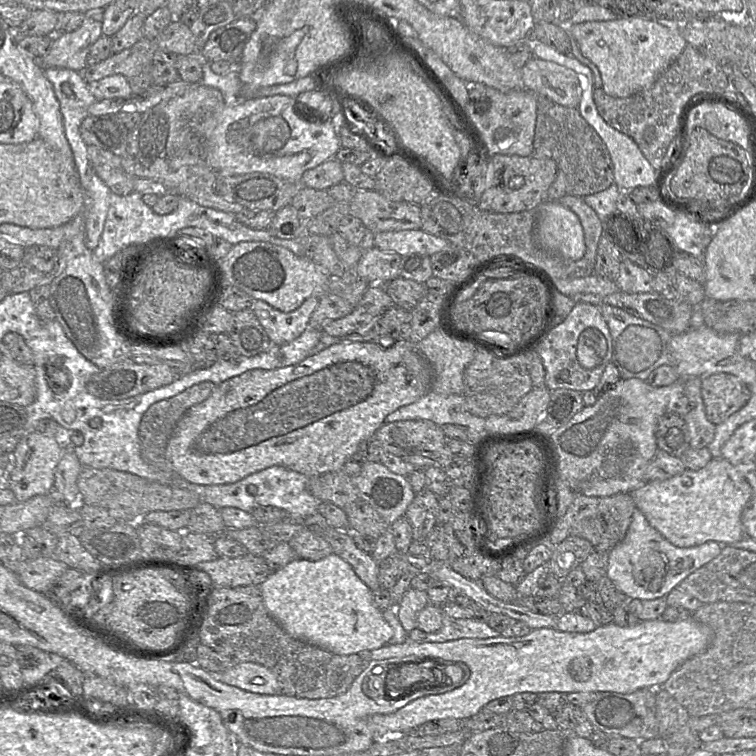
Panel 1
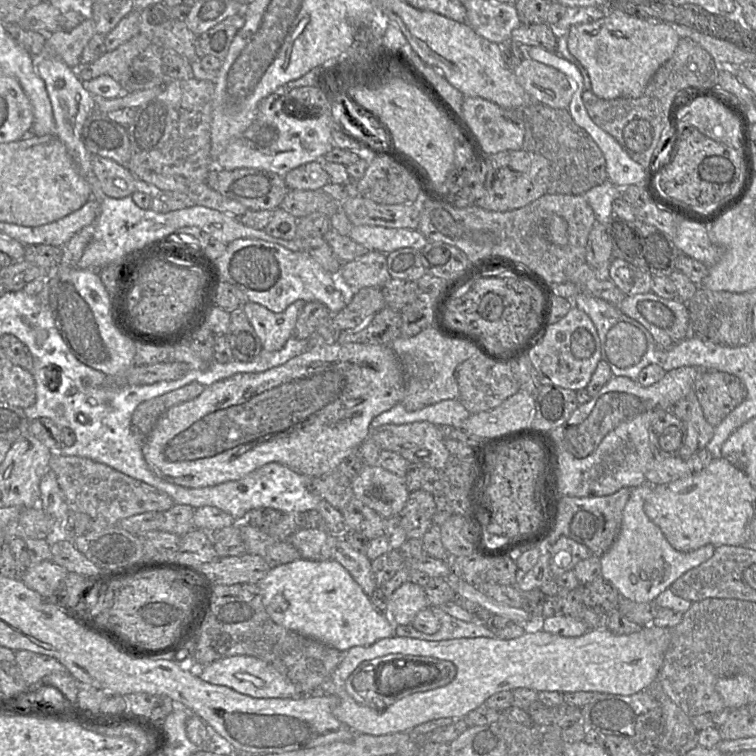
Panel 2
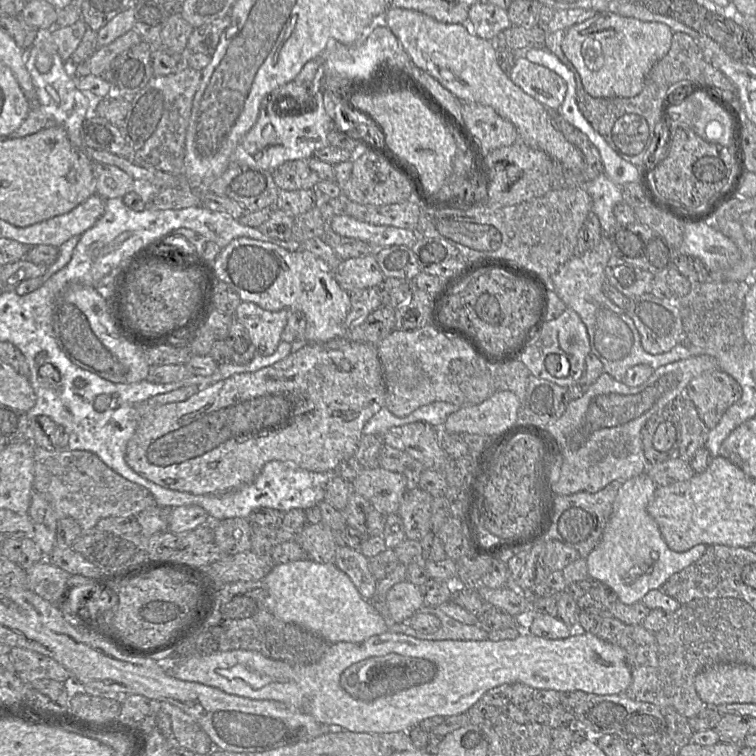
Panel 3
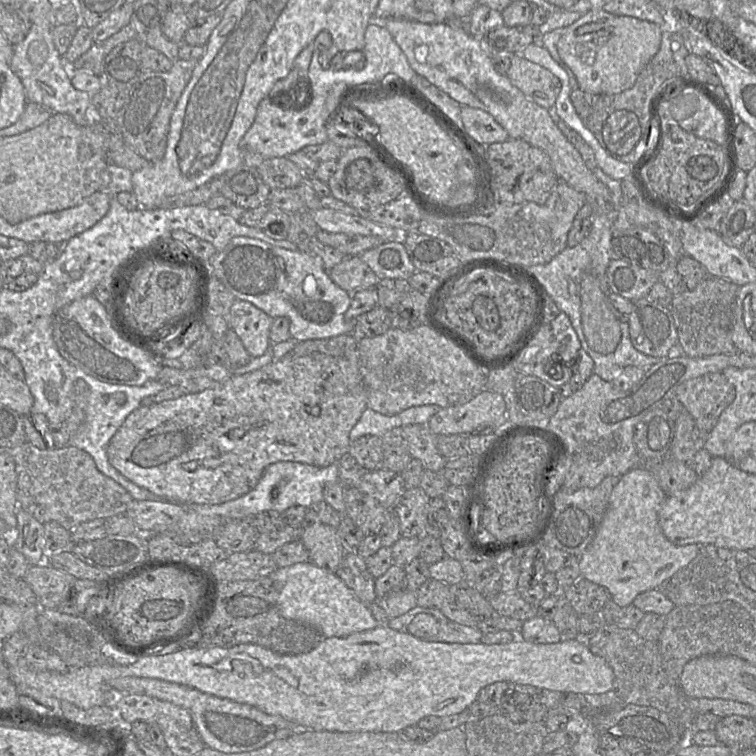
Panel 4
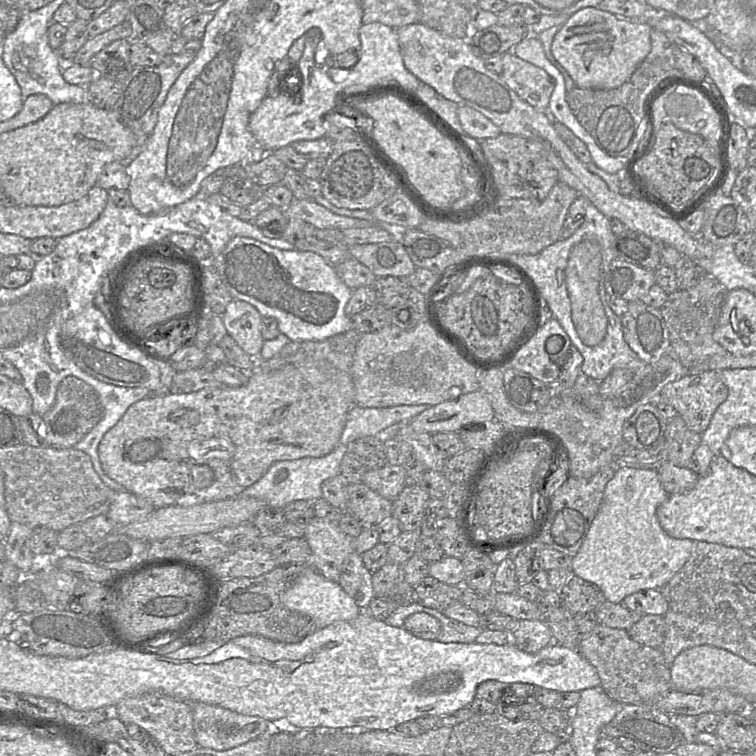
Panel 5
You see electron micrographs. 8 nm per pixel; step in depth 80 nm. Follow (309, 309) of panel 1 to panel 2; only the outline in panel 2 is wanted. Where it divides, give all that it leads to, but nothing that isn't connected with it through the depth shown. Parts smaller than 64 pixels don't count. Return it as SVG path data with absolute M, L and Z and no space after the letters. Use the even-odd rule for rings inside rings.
M297 300L283 312L274 313L258 303L247 302L243 311L258 335L263 349L272 352L281 350L292 337L297 318L305 304L304 301Z

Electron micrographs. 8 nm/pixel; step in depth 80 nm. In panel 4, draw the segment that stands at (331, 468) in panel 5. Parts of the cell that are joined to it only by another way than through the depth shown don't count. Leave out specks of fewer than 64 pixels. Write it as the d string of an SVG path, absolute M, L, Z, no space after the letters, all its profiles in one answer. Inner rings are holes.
M283 461L271 464L265 470L254 489L245 495L222 504L183 504L184 509L201 514L216 514L223 519L250 519L265 512L285 512L292 506L310 507L324 501L324 488L328 484L339 482L339 463L326 467L317 467L299 462Z

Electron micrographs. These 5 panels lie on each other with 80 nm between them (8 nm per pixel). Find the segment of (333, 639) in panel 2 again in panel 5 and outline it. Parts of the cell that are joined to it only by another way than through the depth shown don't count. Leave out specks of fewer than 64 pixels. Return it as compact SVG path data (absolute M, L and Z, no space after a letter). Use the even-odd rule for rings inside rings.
M309 565L285 591L283 604L292 611L310 616L317 624L317 629L324 628L336 621L353 620L363 611L338 582L325 578Z

